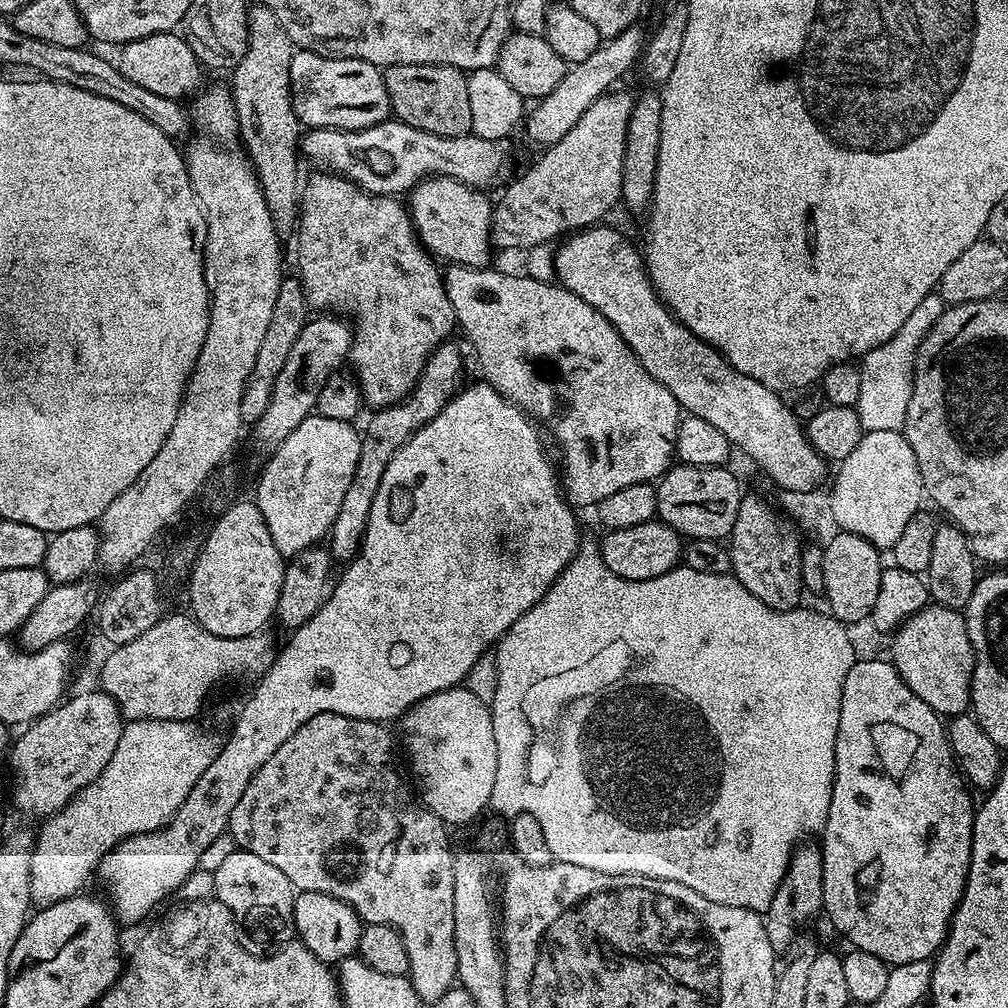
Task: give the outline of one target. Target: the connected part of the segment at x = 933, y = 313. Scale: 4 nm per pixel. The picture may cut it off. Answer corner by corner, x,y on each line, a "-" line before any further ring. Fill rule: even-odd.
937,294
922,298
918,307
911,312
910,318
902,322
898,334
890,338
890,342
882,342
882,346
874,346
859,361
858,367
862,378
862,390
858,394
858,402
854,405
858,418
865,432
890,430
899,432
906,422
906,406
910,406
912,393
912,377
916,374
916,355
930,330
942,318
946,305

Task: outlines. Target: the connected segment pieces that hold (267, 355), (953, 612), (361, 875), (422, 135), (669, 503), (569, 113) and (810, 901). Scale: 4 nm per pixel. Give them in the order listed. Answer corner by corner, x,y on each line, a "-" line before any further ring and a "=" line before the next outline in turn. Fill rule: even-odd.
281,279
278,298
274,302
274,314
270,314
270,326
266,326
266,338
262,338
262,347
258,349
258,359
254,362
254,370
242,394
240,419
245,425
256,425
262,418
262,414
266,414
278,376
282,374
282,368
286,366
290,350
294,350
294,342
298,342
298,334
304,329
309,319
308,299
304,296
304,287
299,279
=
929,603
928,607
916,612
900,626
891,637
891,663
896,665
898,674
941,718
965,715
972,703
972,671
976,665
976,655
970,642
967,619
955,608
944,608
940,604
=
327,712
310,718
250,778
250,786
246,786
246,794
238,798
238,806
230,814
228,832
237,849
258,854
270,862
270,866
278,866
286,878
290,878
292,887
300,892
321,892
330,894
342,902
352,905
352,908
359,914
364,924
381,924
398,930
402,942
406,946
406,958
408,959
407,975
412,982
412,988
426,1002
433,1002
442,998
448,989
453,987
457,979
456,974
456,951
454,950
454,870
452,869
452,858
454,847
448,841
449,829
443,820
440,820
423,803
418,802
415,795
408,793
402,777
396,773
396,760
392,757
392,736
387,732
385,725
378,720
359,720
358,718
346,718
342,714
=
395,118
357,132
313,128
302,136
302,156
307,163
309,160
320,164
316,166
327,166
335,175
352,181
373,196
399,197
400,192
411,193
421,180
430,176
449,176
481,190
499,189
513,175
508,165
508,146
508,140
487,140
471,134
446,138
406,126
406,122
=
677,463
655,485
655,515
684,538
723,541
731,537
734,518
738,518
742,491
739,478
730,469
728,466
715,468
=
632,25
616,36
603,41
585,61
573,65
562,82
550,94
537,101
524,120
529,140
540,148
557,144
578,122
582,114
598,99
605,95
636,62
643,53
644,37
639,25
=
804,842
792,851
786,874
770,902
767,912
763,913
766,938
777,954
784,954
796,943
804,928
816,915
821,915
824,907
824,854
819,843

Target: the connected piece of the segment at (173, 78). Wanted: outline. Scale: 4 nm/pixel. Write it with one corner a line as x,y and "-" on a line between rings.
175,31
159,32
146,38
130,40
119,49
119,52
118,67
122,75
130,78
130,82
134,82
137,86
150,90
150,94
162,94
162,98
183,101
184,96
191,97
201,91
201,62
194,54
194,50
190,50
188,41
183,35

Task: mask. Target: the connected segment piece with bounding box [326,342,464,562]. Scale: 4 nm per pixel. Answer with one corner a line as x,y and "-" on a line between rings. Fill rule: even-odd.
452,343
439,344
430,354
418,382
408,391
408,395
389,408
373,411
368,425
362,428
358,466
354,470
354,478
350,478
346,495
342,497
338,518
334,518
326,537
333,561
347,562
360,549
360,540
364,537
366,522
370,518
370,506
374,502
374,494
378,494
378,482
382,482
382,474
386,474
386,466
390,466
390,458
394,458
394,454
398,454
401,446
418,429
426,426
426,422
435,418
456,395
461,383
460,371
464,368
464,360
460,357
459,346

